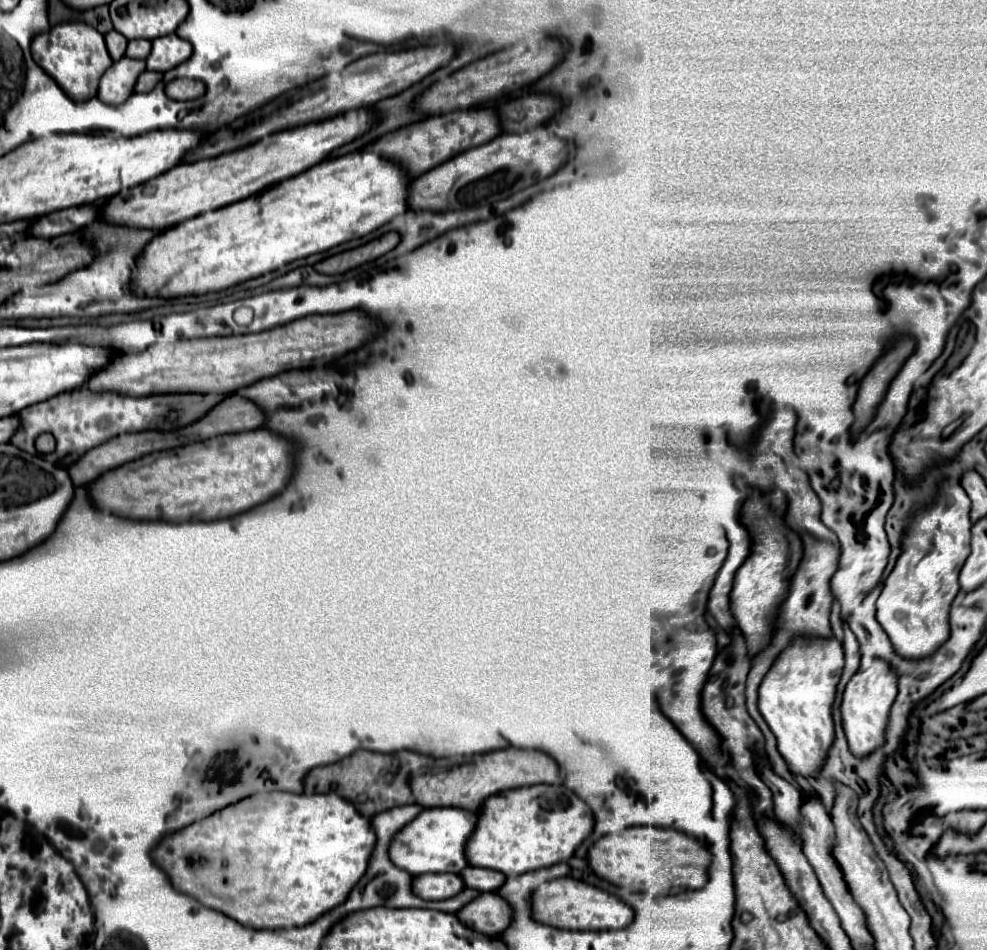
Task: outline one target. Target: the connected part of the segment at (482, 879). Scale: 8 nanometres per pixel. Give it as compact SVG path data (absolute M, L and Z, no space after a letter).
M470 866L470 870L462 870L460 876L464 878L468 888L474 888L478 892L496 892L506 882L506 876L502 872L490 868L476 868L476 866Z

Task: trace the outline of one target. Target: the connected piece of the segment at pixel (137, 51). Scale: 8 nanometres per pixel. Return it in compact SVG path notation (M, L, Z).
M130 40L128 48L126 48L126 56L142 58L144 60L150 54L150 48L152 48L150 40Z

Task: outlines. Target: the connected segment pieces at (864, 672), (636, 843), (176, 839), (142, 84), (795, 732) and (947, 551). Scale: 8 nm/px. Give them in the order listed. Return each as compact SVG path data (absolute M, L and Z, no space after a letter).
M874 658L872 666L860 668L850 678L850 682L846 684L844 696L842 696L840 714L842 714L844 734L848 738L848 746L850 746L852 754L866 756L884 742L888 712L890 712L890 706L896 698L896 690L898 690L898 674L896 674L894 666L882 658Z
M634 826L596 840L588 860L600 878L620 888L662 896L704 888L712 856L696 838L684 832L658 826Z
M266 792L166 836L152 856L172 878L176 890L198 898L204 906L234 918L242 926L274 930L312 924L336 906L342 906L366 874L374 848L376 832L372 820L362 816L346 798L338 794Z
M144 70L144 72L138 76L138 82L136 82L136 86L134 86L134 92L150 92L160 78L162 78L160 72Z
M798 636L774 660L758 688L758 710L778 740L778 752L784 756L790 770L800 776L814 776L830 742L834 740L832 702L836 684L844 668L843 645L834 638L806 638Z
M948 478L942 482L942 488L948 490L946 498L936 498L930 506L914 512L908 518L908 524L904 528L904 536L900 540L900 556L884 580L882 594L876 602L876 618L890 636L894 648L898 654L904 658L924 658L932 654L948 636L950 636L950 626L948 626L948 610L958 594L958 570L962 568L964 560L970 554L970 498L960 486L956 478Z

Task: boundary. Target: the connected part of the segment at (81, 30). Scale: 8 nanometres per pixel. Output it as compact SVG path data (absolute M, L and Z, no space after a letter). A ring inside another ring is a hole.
M60 22L46 34L38 34L32 40L32 56L46 74L50 74L62 90L74 100L94 98L98 90L98 78L110 66L112 58L106 50L104 36L86 22Z

